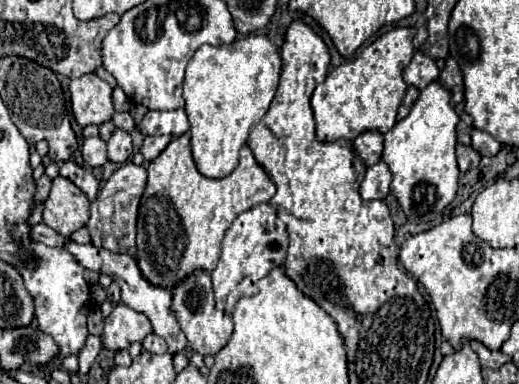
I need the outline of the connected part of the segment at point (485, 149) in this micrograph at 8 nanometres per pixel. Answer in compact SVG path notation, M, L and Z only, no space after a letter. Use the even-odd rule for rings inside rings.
M473 130L473 142L471 146L479 152L479 154L485 154L485 156L495 156L501 148L501 144L487 132L481 132L481 130Z

